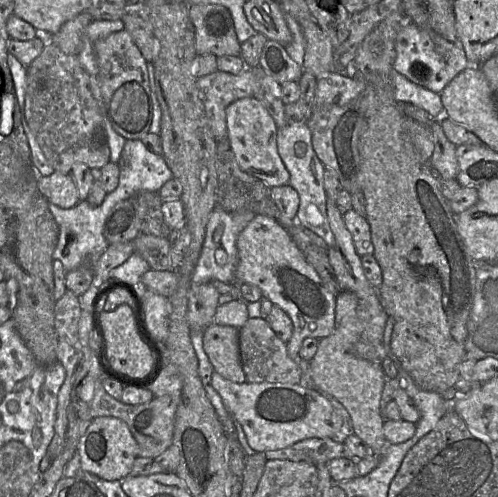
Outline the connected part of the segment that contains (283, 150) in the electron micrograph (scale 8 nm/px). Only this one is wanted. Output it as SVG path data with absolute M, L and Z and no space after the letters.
M307 120L286 124L278 128L277 148L280 158L290 174L288 185L292 186L299 194L297 223L320 236L328 248L334 248L335 237L330 228L326 210L327 196L324 190L324 171L326 168L313 149L311 130Z

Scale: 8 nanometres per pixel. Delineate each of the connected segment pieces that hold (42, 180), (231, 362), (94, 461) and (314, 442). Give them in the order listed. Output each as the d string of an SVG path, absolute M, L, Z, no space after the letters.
M54 171L50 176L39 177L38 189L49 203L63 209L73 208L80 202L70 174Z
M213 323L204 330L203 346L215 372L232 382L246 383L238 328Z
M116 417L95 418L80 439L77 453L81 470L104 480L122 481L130 476L135 460L139 457L139 446L128 425Z
M309 438L283 449L266 451L265 456L267 460L329 464L335 458L347 458L347 448L341 439Z

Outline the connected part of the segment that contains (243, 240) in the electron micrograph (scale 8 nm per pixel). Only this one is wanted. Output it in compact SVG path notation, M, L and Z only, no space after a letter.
M256 215L237 238L238 264L234 282L253 284L259 287L263 297L283 309L291 318L293 335L287 343L290 358L299 361L302 343L307 338L320 340L329 336L336 328L336 295L320 278L316 270L306 261L287 228L276 219Z

